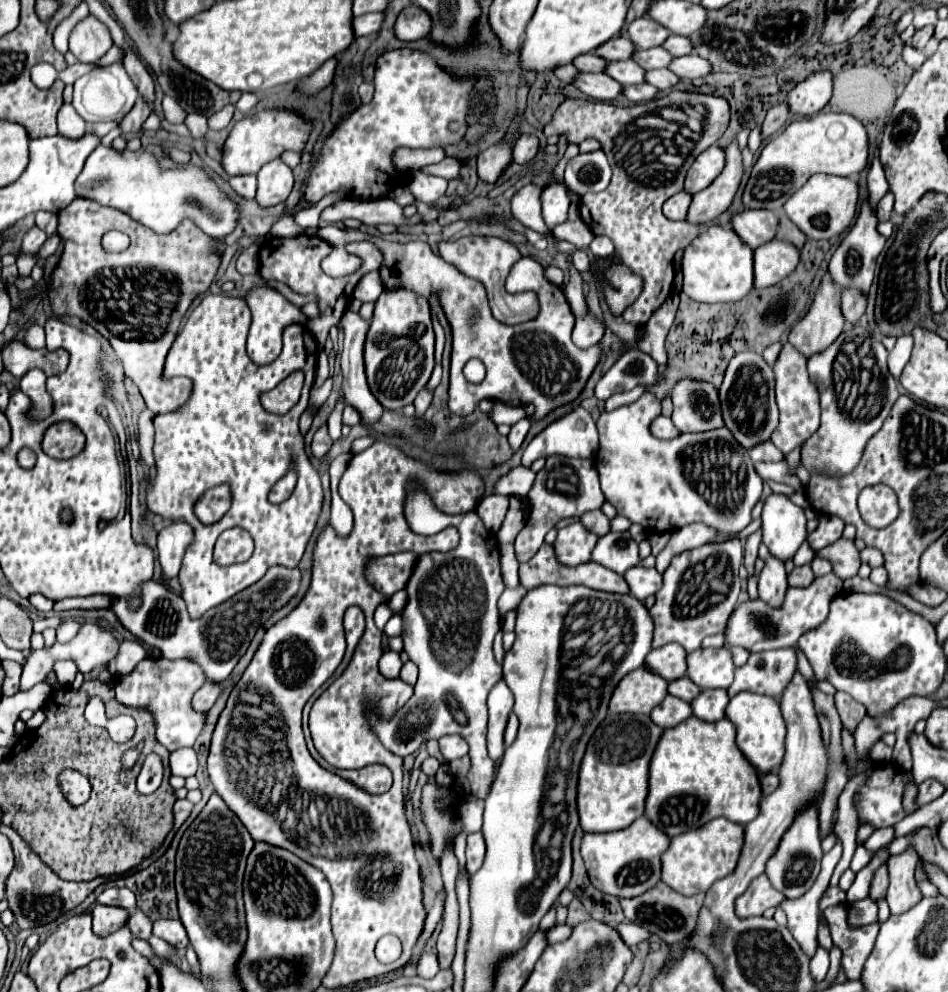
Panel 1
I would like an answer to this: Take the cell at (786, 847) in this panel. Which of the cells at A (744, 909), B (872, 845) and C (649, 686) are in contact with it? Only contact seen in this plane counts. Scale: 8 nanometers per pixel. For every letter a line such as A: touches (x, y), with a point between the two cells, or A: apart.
A: touches (774, 886)
B: apart
C: apart

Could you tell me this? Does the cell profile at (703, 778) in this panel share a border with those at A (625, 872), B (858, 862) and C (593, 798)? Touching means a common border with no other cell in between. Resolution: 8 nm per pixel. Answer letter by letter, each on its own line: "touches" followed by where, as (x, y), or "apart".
A: touches (657, 826)
B: apart
C: touches (649, 772)

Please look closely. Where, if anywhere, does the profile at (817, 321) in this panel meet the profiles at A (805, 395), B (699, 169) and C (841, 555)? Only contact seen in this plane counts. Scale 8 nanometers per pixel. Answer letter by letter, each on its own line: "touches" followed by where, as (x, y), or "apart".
A: touches (796, 348)
B: apart
C: apart

